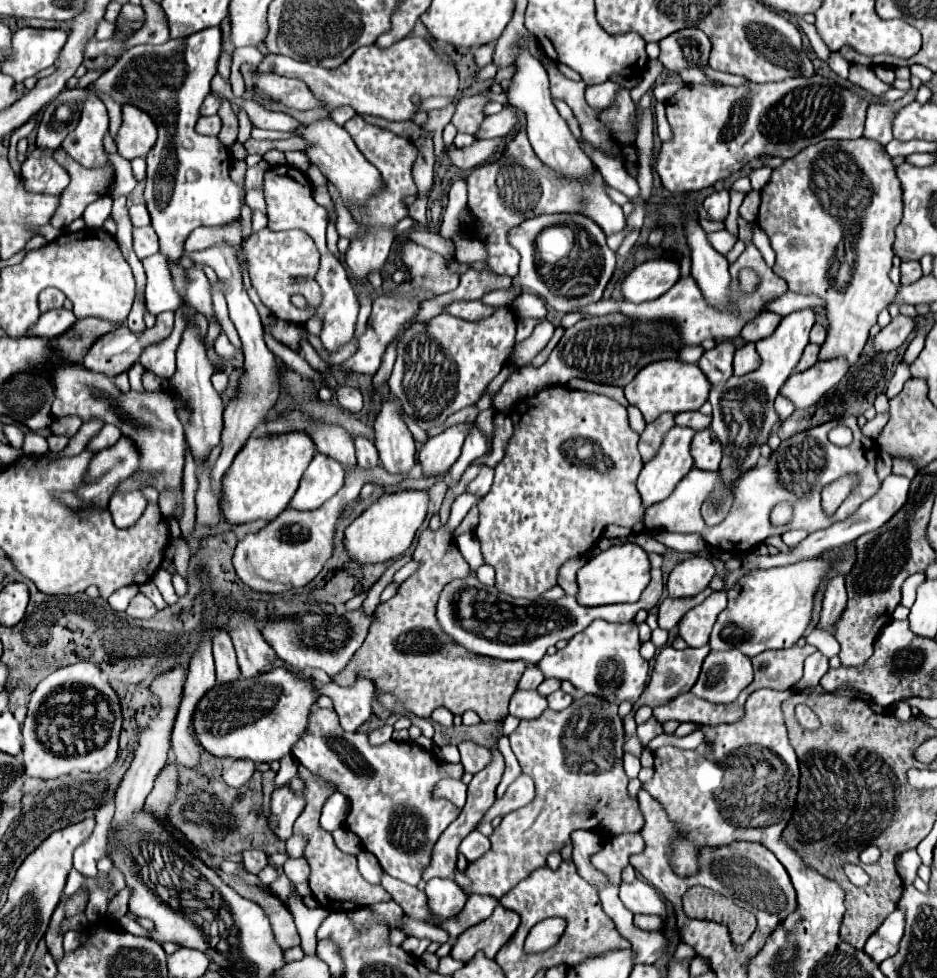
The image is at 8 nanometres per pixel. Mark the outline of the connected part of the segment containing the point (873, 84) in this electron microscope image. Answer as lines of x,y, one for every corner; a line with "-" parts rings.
850,65
848,79
856,87
862,87
862,89
870,91
876,97
880,97
888,89
892,89
892,85
888,85
888,83
884,83
884,81
880,81
876,77
876,73
874,73
872,67
864,67
864,65

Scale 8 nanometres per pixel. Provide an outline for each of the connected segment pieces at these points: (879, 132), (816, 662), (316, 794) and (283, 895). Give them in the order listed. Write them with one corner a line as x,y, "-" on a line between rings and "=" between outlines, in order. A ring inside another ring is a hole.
910,88
903,98
894,103
872,103
868,107
864,135
882,145
888,145
892,141
892,121
894,121
898,109
902,109
902,105
915,101
916,95
917,92
913,92
=
820,651
812,653
806,663
804,663
804,677
798,683
798,689
806,689
806,687
814,687
818,685
818,681
822,679
822,675
828,671
828,657
824,657
=
298,765
298,775
300,775
300,779
306,781
306,789
302,791
302,797
306,799
306,809
296,819
294,833
308,837
308,845
306,845
306,851
304,851
304,859
308,861
308,865
312,869
312,873
310,873
310,889
312,889
312,895
316,897
316,901
320,903
320,907
332,911
338,905
338,909
354,911
358,907
368,907
368,905
374,905
374,903
380,903
380,901
390,899
390,895
380,885
370,885
360,875
360,871
356,867
356,857
354,855
348,855
348,853
342,853
336,847
332,835
328,831
324,831
320,827
320,823
318,823
322,805
336,791
334,785
330,781
322,781
322,777
314,775
310,769
306,769
302,765
=
276,867
276,871
278,871
278,879
270,885
270,891
272,891
278,899
282,899
282,901
286,903
288,893
290,893
290,879
286,877
286,873
284,873
282,867

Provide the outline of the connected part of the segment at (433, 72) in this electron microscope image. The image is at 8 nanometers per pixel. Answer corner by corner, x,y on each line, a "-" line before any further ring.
408,35
404,37
404,41
394,43
390,49
378,49
376,45
360,47
338,69
324,69
284,55
268,53
264,55
256,71
302,79
314,91
314,95
320,97
330,109
350,105
360,115
370,113
376,117
384,117
388,121
410,121
410,117
418,109
412,103
412,95
418,95
420,99
434,95
454,97
460,91
456,69
450,63
446,65
446,61
442,61
432,51
428,41
418,35

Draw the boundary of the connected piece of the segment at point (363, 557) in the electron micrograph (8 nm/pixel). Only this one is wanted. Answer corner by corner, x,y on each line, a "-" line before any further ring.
398,491
378,499
344,531
344,547
350,553
350,559
356,561
358,565
384,563
396,559
410,547
418,527
426,519
426,509
428,509
426,491

